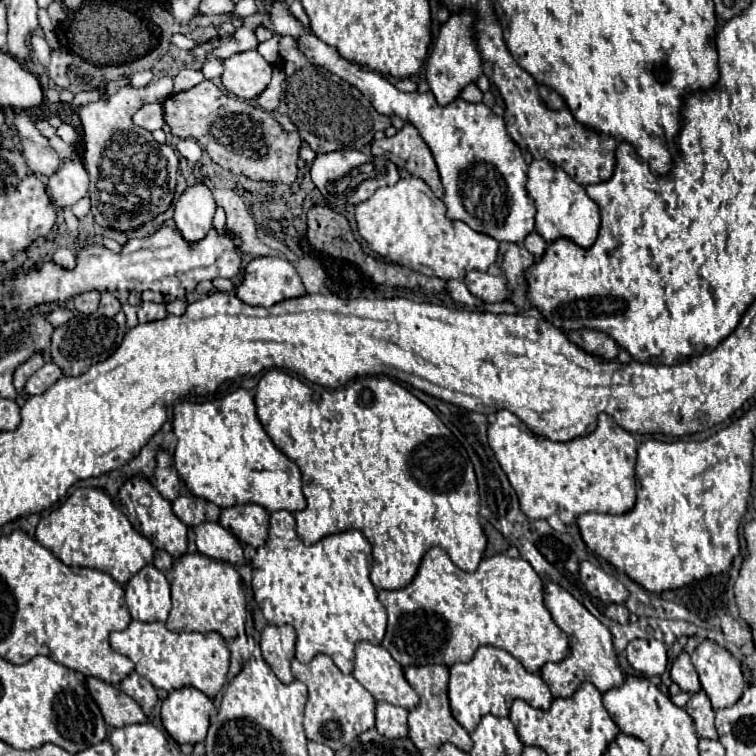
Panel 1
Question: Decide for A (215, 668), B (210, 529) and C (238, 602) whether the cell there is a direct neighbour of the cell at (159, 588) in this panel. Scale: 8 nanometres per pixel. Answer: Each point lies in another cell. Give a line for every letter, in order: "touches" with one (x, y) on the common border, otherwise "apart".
A: touches (148, 622)
B: apart
C: touches (170, 597)

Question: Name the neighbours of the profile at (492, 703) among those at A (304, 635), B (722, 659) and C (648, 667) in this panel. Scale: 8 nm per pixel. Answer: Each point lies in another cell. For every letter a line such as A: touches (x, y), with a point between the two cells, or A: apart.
A: apart
B: apart
C: apart

